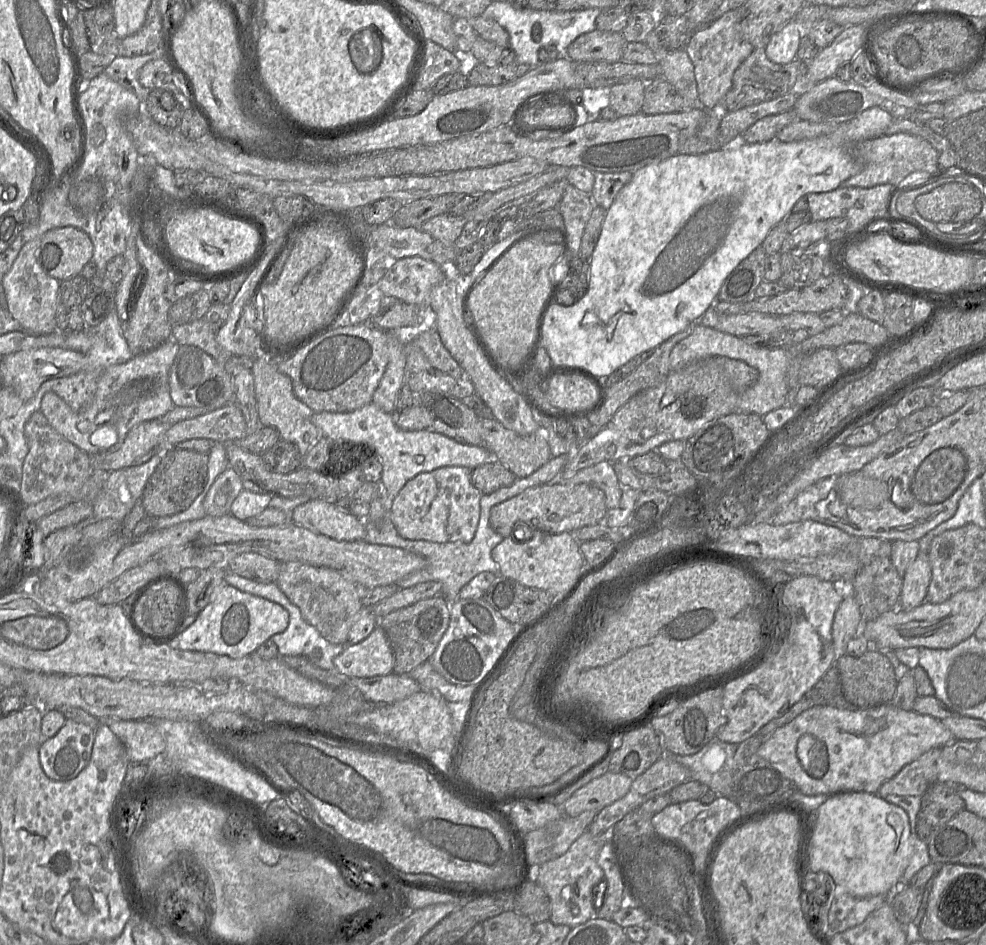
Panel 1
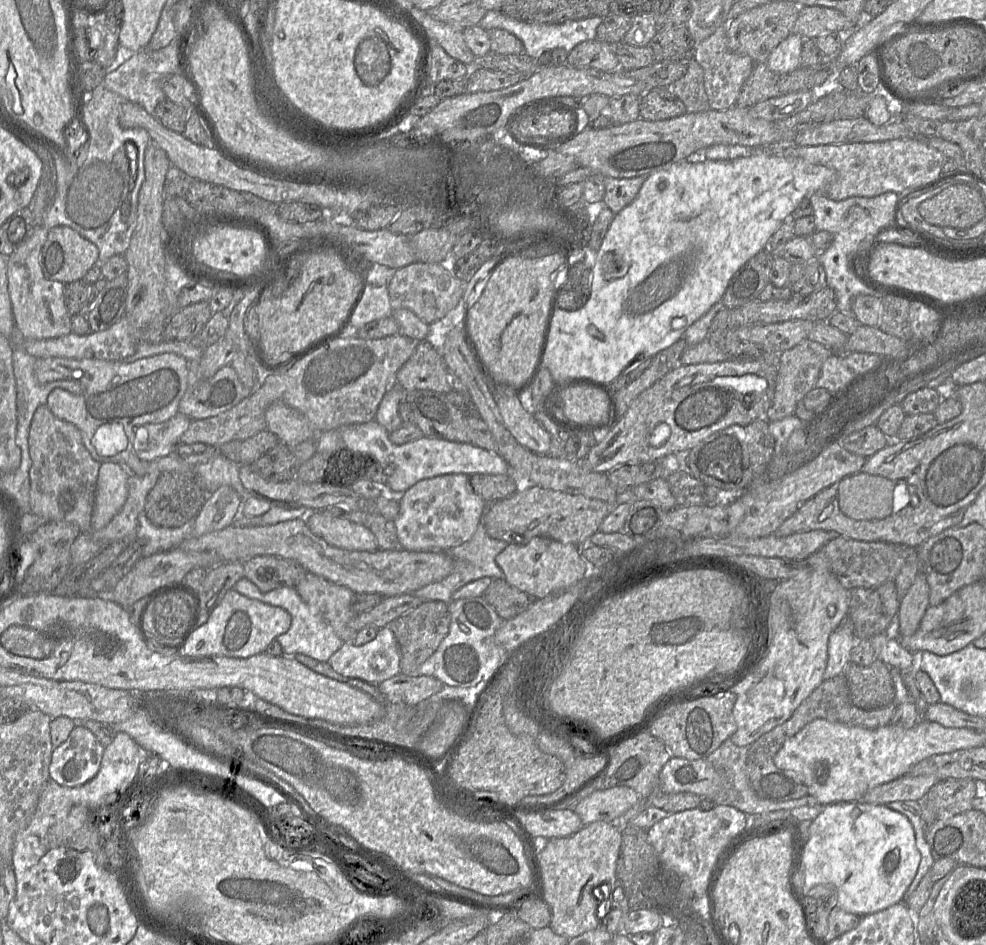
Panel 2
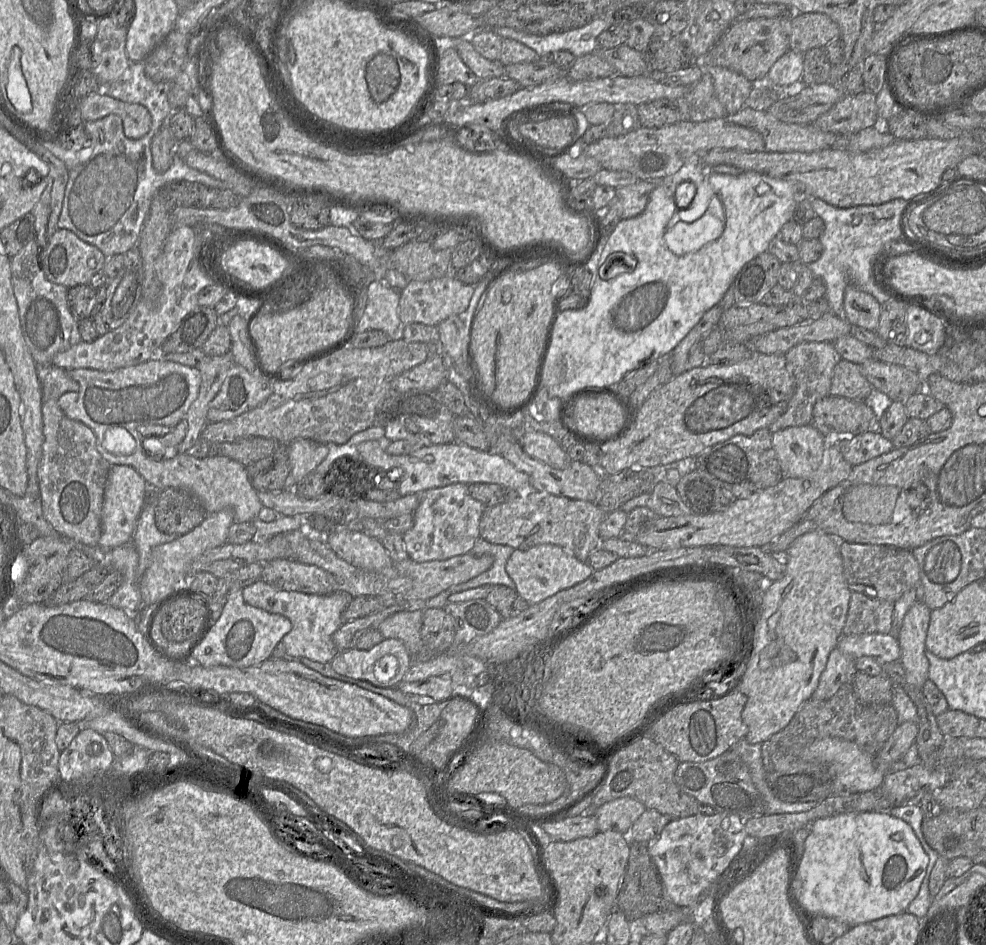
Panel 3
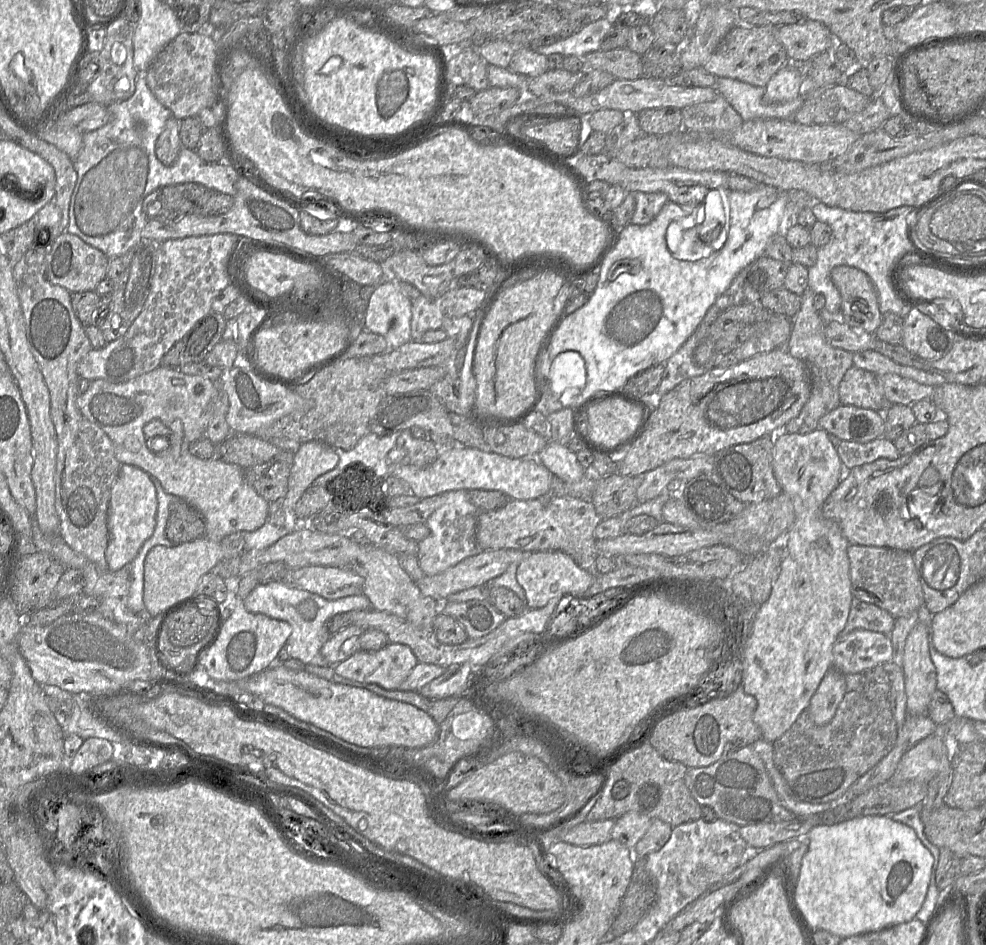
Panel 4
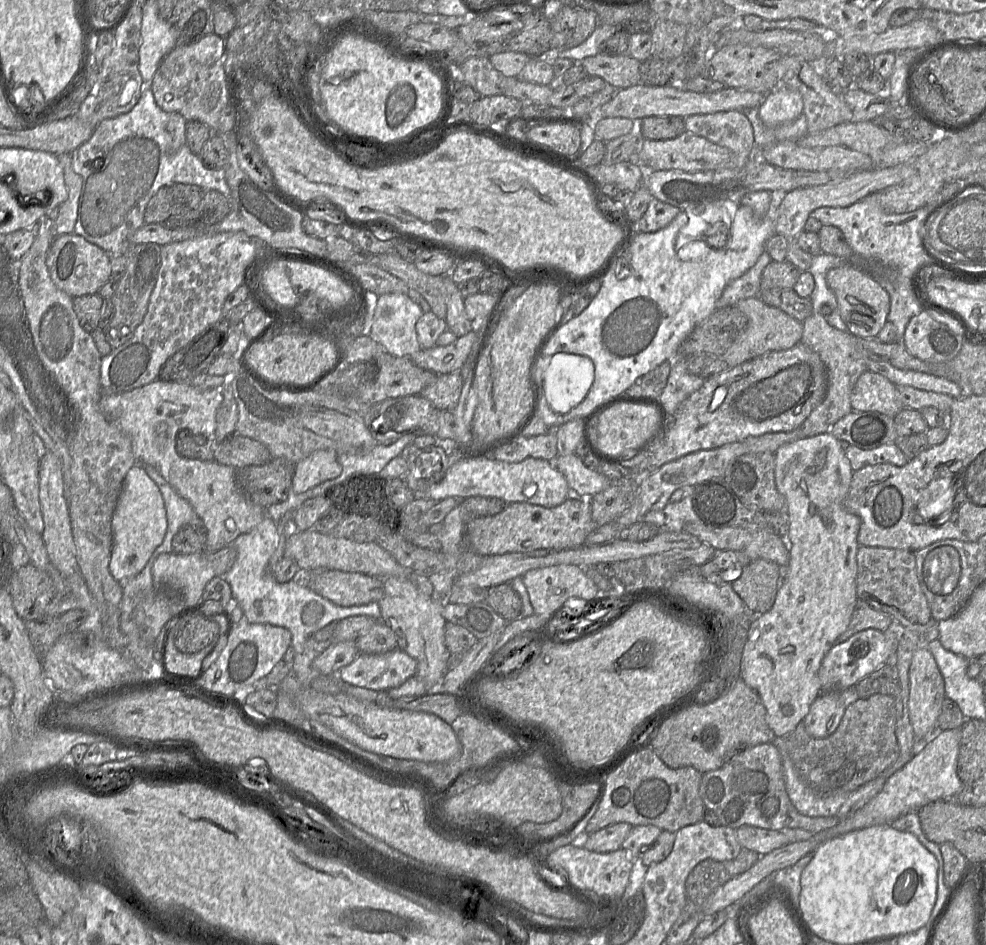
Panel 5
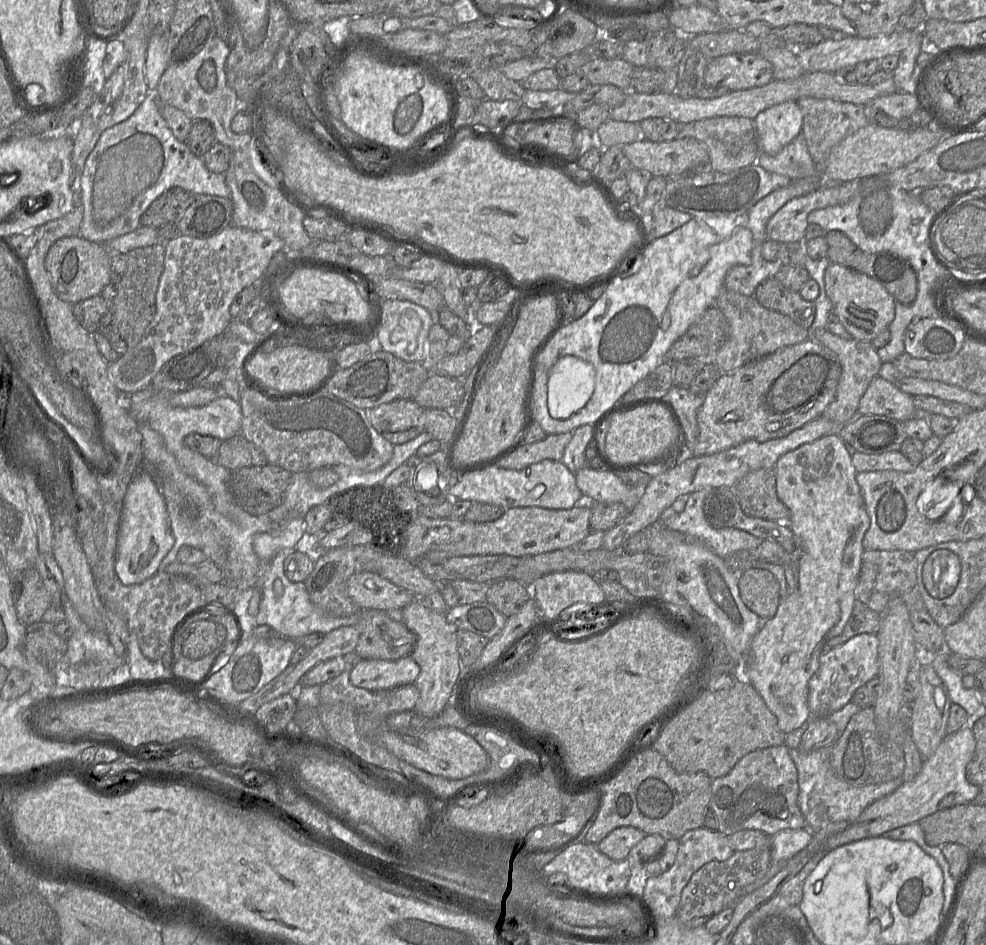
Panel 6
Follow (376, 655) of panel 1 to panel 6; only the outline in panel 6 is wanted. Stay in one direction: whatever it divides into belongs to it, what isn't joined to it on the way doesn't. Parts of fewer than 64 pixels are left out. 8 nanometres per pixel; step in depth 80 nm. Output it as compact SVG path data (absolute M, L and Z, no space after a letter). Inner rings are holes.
M410 656L396 660L359 659L353 666L350 681L367 690L389 690L399 684L414 683L420 674L420 667Z

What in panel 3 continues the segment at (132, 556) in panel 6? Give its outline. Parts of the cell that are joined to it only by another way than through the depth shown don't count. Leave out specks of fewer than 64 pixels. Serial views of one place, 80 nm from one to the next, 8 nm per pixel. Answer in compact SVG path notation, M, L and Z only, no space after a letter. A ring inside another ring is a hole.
M112 465L104 489L99 546L111 550L133 539L137 521L146 503L147 482L132 467Z

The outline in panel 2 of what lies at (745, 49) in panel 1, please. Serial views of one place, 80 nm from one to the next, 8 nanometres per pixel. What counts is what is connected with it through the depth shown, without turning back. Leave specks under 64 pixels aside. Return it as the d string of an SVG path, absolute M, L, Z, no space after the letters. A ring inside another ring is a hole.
M726 25L718 28L712 35L695 43L692 57L703 69L704 88L708 97L710 110L728 110L736 105L740 90L754 66L747 55L731 51L726 43Z

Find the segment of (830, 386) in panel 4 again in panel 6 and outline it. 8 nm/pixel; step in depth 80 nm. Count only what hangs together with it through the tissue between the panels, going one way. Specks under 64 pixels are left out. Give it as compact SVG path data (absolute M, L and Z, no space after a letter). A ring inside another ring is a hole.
M827 328L813 330L810 338L835 353L841 365L841 376L837 386L836 397L823 411L821 417L837 424L846 424L858 415L857 409L861 397L870 382L878 376L883 362L878 355L877 349L868 341L844 339L831 333Z

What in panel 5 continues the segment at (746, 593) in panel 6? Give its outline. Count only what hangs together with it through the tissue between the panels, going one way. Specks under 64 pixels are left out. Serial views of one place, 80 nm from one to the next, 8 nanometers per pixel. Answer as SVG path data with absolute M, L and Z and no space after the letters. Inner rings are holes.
M757 559L743 567L731 587L744 605L755 614L768 612L785 579L786 567Z

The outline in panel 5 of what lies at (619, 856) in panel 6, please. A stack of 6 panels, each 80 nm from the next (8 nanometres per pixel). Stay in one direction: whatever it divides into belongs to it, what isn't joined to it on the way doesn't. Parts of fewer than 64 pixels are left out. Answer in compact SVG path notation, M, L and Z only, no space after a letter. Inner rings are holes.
M619 822L591 834L587 834L584 831L584 836L581 839L575 839L570 844L598 853L615 851L622 848L622 844L630 833L631 828L632 825L629 823Z

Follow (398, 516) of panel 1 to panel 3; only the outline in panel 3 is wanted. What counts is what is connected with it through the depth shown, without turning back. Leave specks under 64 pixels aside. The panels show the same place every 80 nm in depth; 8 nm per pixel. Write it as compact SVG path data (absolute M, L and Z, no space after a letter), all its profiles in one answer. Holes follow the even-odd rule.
M463 483L432 488L419 494L420 504L413 513L413 525L402 539L409 558L416 562L446 560L468 554L480 537L479 525L486 506L470 495Z

